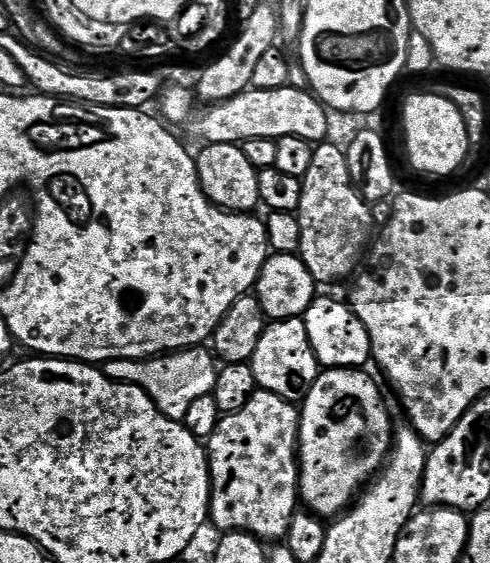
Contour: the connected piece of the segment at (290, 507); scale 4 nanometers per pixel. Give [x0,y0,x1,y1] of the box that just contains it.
[207,389,301,543]

